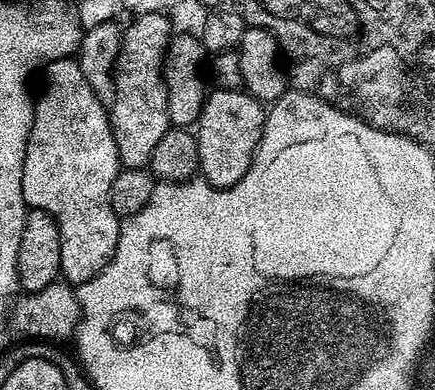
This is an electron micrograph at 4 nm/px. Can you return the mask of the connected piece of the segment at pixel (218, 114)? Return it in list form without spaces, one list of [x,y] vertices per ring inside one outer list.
[[[217,88],[215,90],[214,94],[212,91],[205,99],[199,125],[195,130],[199,174],[211,186],[228,188],[241,183],[245,173],[253,167],[267,114],[264,109],[261,111],[262,99],[254,97],[244,89]]]

